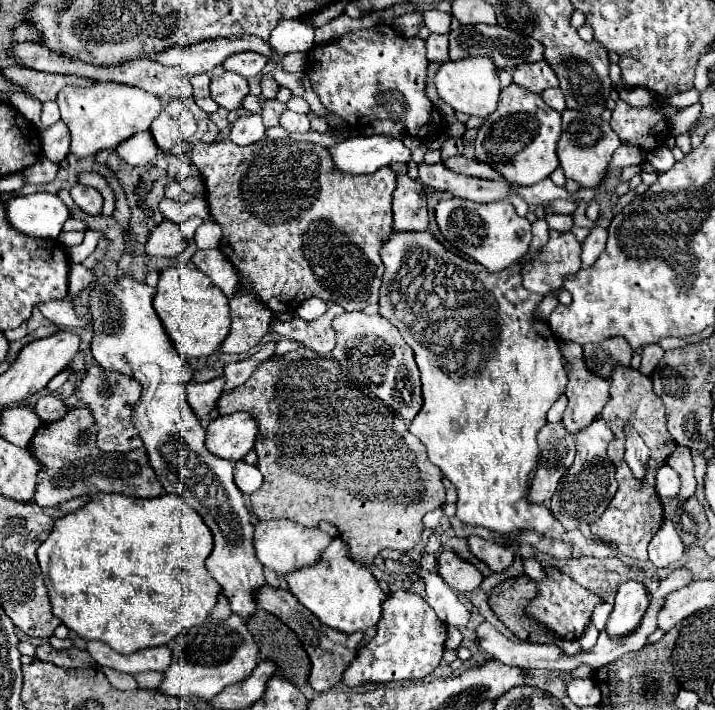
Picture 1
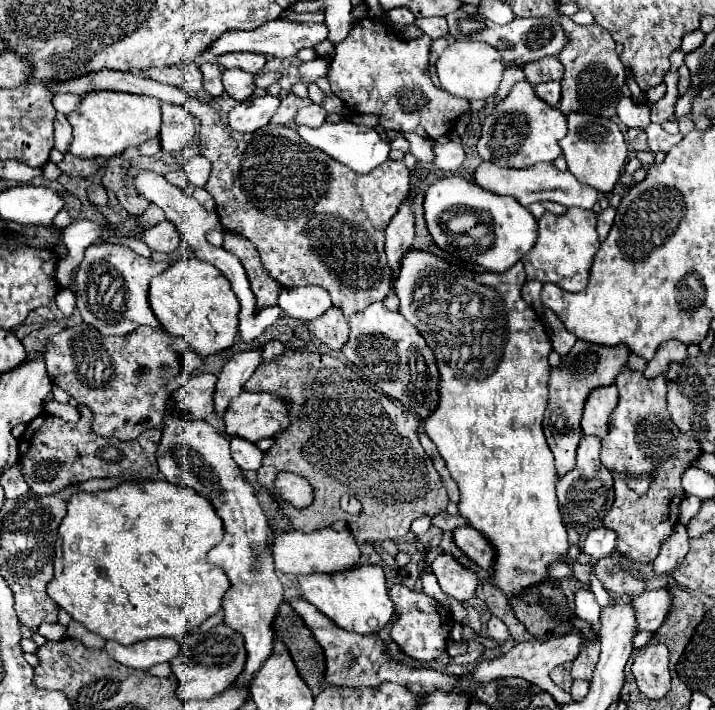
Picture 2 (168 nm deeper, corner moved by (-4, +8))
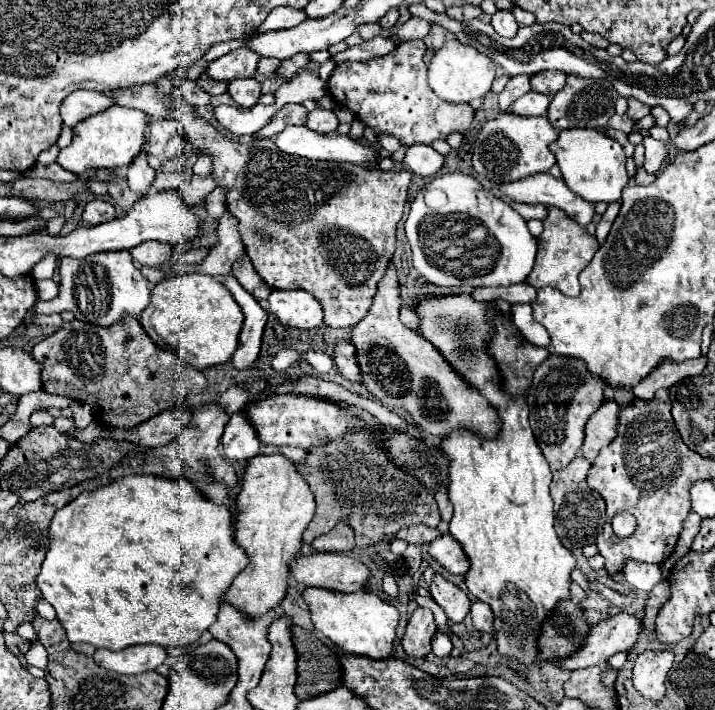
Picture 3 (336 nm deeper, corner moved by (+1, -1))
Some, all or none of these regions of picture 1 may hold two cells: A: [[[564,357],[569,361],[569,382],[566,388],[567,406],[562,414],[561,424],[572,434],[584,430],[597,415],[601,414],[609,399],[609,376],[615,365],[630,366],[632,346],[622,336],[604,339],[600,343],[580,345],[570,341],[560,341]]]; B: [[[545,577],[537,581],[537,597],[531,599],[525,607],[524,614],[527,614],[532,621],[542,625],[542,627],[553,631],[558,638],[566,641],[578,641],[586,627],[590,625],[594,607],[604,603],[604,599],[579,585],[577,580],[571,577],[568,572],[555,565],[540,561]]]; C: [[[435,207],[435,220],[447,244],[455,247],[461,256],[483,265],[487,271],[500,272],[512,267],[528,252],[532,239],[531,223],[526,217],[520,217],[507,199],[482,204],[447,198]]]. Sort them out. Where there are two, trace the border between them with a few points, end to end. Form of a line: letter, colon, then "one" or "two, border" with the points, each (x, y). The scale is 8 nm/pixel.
A: two, border (583, 346), (583, 356), (587, 368), (607, 379)
B: one
C: one

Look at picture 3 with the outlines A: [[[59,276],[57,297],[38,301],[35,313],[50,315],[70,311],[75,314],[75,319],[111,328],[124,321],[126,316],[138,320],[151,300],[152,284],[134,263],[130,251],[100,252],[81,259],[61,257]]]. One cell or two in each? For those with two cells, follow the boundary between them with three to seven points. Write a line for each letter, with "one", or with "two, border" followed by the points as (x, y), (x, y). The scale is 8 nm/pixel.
A: one

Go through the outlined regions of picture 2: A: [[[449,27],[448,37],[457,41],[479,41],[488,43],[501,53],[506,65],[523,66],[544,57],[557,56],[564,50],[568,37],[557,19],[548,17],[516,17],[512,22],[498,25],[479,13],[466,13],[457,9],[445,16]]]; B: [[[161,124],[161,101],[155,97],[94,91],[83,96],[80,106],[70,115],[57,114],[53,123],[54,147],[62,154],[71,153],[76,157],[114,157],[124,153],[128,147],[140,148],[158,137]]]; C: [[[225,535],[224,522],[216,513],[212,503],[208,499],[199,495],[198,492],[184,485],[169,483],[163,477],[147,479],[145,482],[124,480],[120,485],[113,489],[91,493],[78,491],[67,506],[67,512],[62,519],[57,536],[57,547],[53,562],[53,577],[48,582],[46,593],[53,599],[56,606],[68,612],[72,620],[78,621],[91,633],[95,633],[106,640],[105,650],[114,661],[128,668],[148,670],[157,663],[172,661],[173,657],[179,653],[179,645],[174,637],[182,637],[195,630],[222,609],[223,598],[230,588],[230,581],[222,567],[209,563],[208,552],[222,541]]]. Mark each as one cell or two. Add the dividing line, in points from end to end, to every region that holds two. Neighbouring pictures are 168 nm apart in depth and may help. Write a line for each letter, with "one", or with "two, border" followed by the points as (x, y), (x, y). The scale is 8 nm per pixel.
A: one
B: two, border (66, 117), (65, 119), (72, 128), (71, 139), (67, 146), (69, 152)
C: two, border (173, 638), (145, 638), (127, 645), (115, 640), (106, 640)

